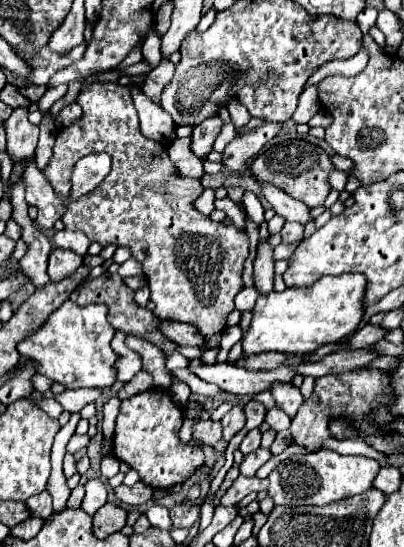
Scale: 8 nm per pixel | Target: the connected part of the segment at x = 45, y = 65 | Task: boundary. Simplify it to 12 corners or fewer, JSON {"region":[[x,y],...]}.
{"region":[[86,44],[58,56],[46,50],[26,62],[34,68],[30,84],[46,84],[58,70],[78,62]]}

